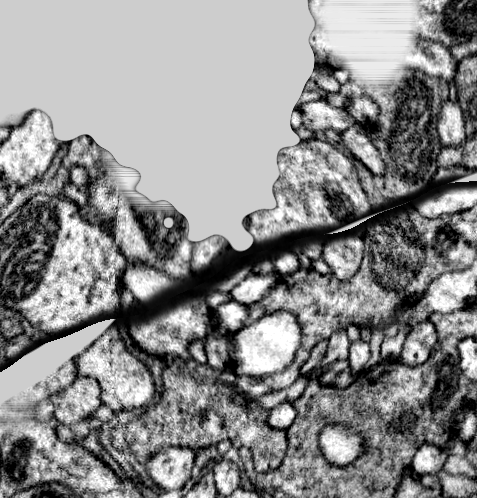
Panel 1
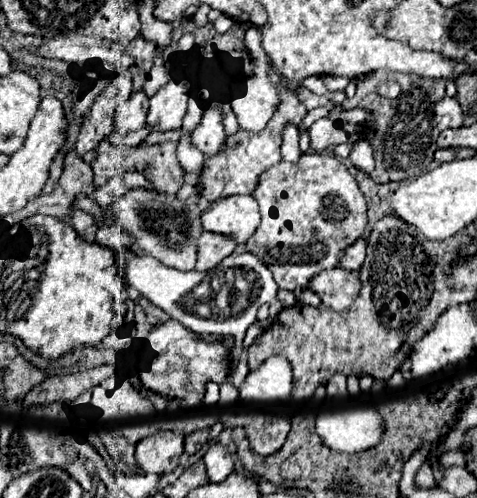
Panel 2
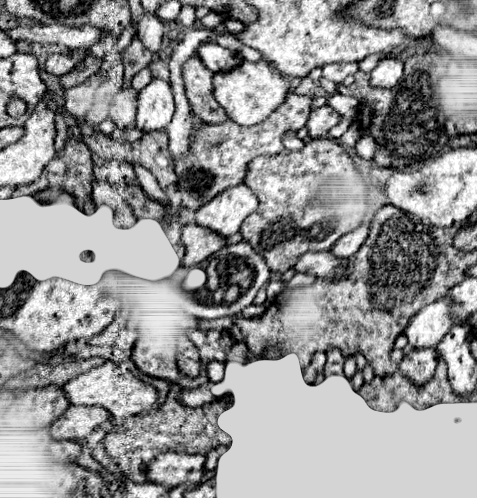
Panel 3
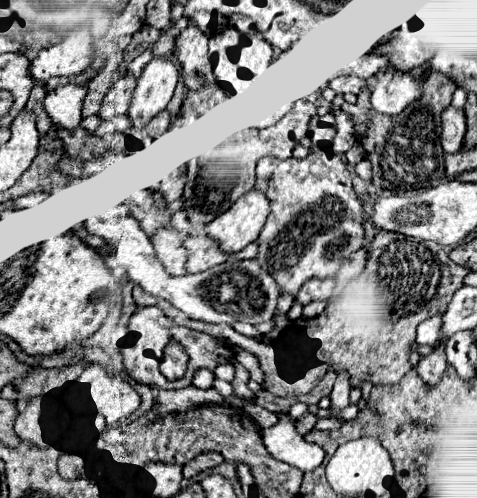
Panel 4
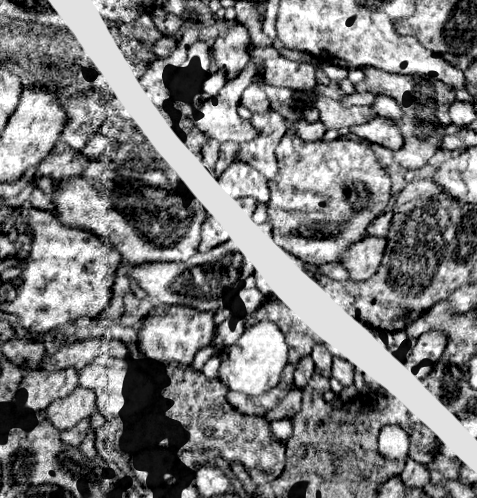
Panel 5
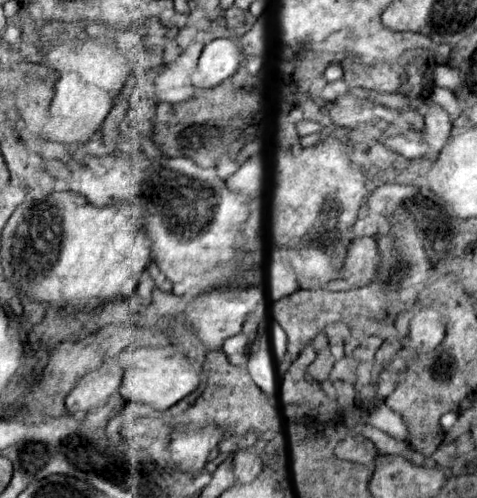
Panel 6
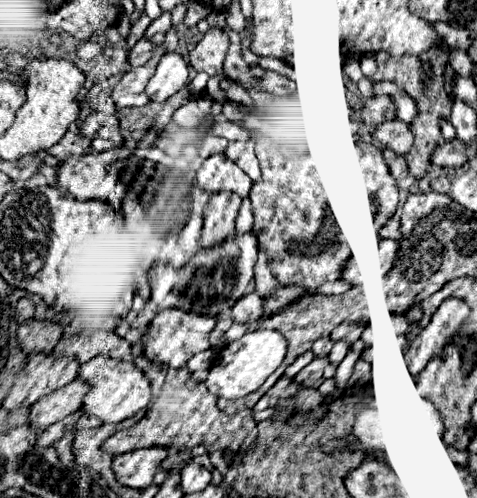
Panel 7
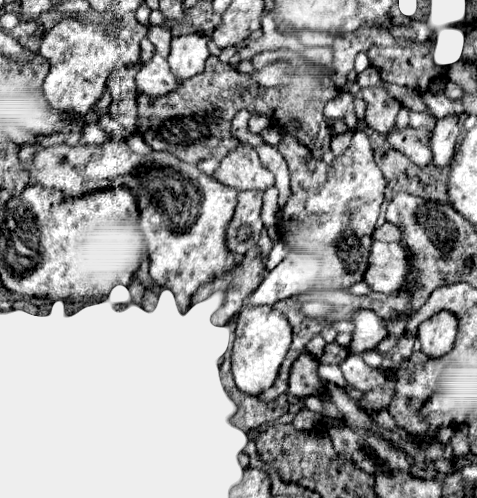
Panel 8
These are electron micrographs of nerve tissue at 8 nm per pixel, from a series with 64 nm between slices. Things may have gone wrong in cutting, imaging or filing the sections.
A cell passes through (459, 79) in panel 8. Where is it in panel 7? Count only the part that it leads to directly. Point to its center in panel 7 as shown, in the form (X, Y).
(460, 61)

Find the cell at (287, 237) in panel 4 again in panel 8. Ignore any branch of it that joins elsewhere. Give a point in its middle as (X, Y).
(333, 211)

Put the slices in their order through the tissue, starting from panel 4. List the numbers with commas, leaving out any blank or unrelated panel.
4, 3, 2, 1, 5, 7, 6, 8

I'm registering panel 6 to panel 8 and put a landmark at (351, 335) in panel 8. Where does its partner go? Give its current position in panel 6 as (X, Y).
(344, 334)

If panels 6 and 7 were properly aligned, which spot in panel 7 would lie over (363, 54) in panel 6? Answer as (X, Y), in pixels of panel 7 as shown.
(393, 43)

